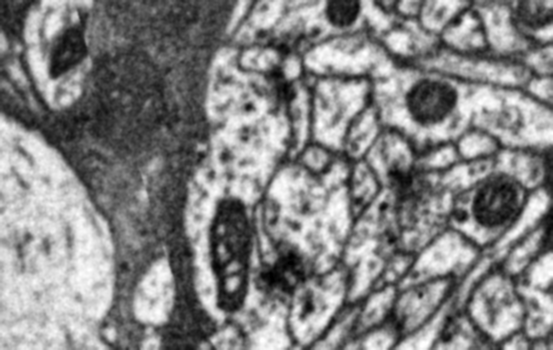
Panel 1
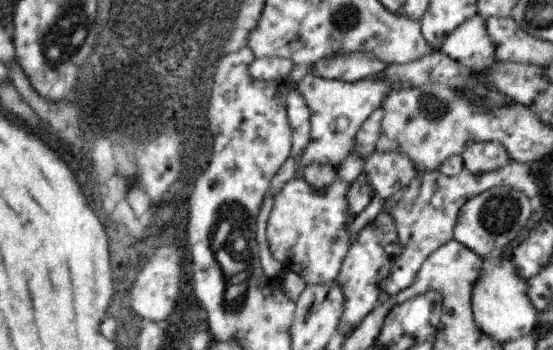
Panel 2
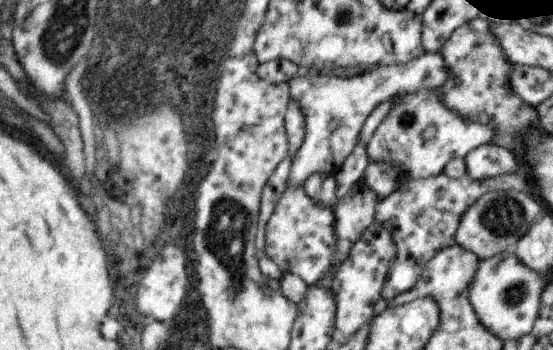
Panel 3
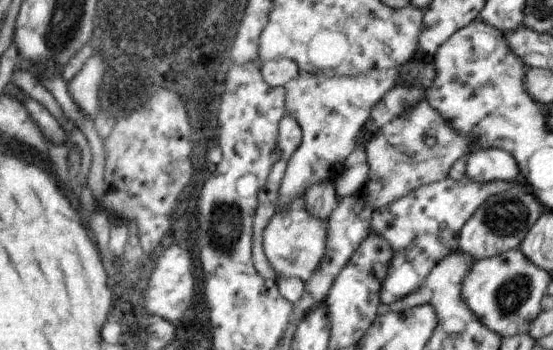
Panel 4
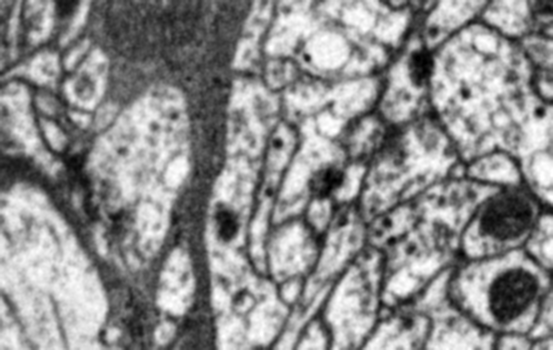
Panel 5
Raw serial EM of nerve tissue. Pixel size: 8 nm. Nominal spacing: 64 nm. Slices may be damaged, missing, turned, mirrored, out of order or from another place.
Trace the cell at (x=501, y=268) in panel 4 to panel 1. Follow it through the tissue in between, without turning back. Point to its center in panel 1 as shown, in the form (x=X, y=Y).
(x=496, y=311)

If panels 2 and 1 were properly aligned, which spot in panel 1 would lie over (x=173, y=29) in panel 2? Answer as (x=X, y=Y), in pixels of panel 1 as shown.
(x=170, y=22)

